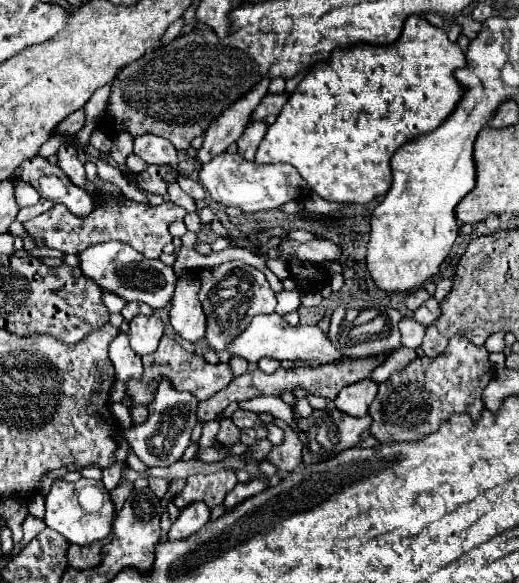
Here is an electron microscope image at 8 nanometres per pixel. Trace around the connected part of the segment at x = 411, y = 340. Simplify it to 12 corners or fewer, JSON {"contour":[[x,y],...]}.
{"contour":[[414,319],[400,321],[402,345],[418,349],[426,327]]}

